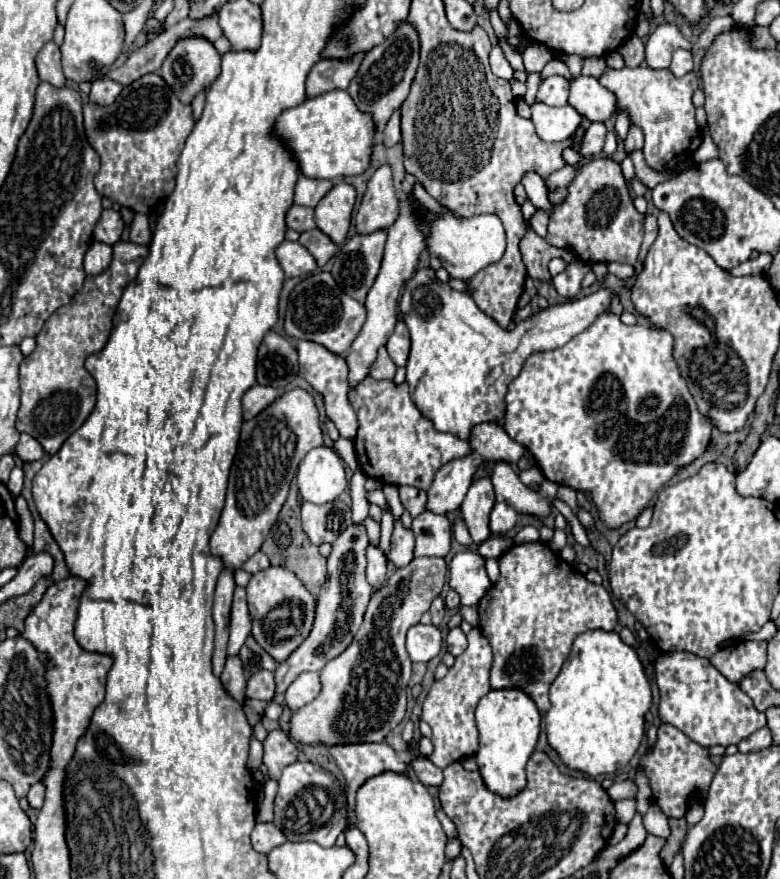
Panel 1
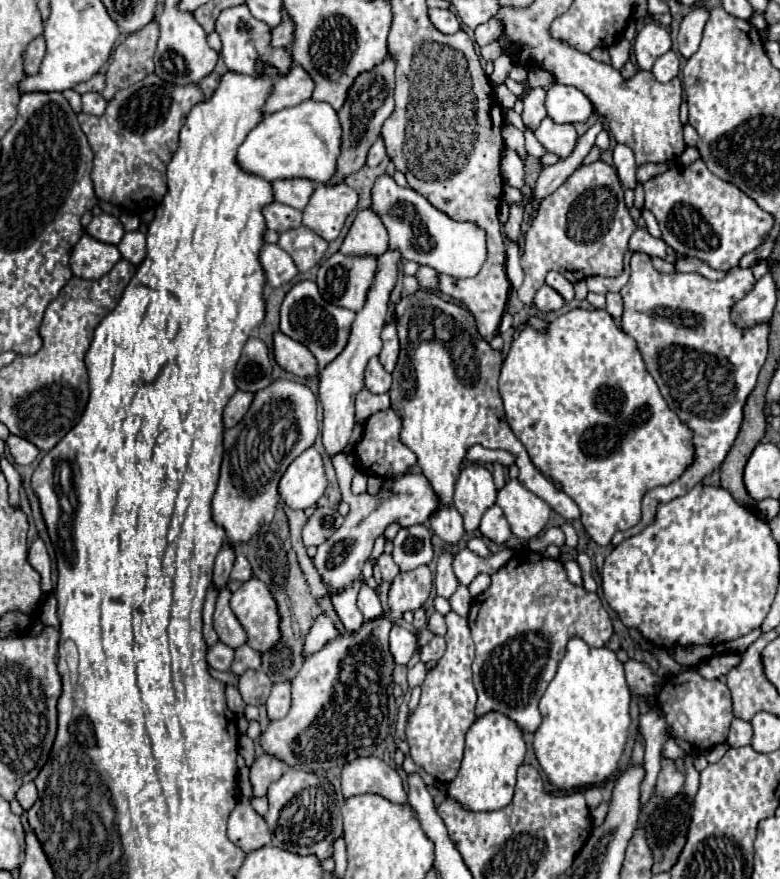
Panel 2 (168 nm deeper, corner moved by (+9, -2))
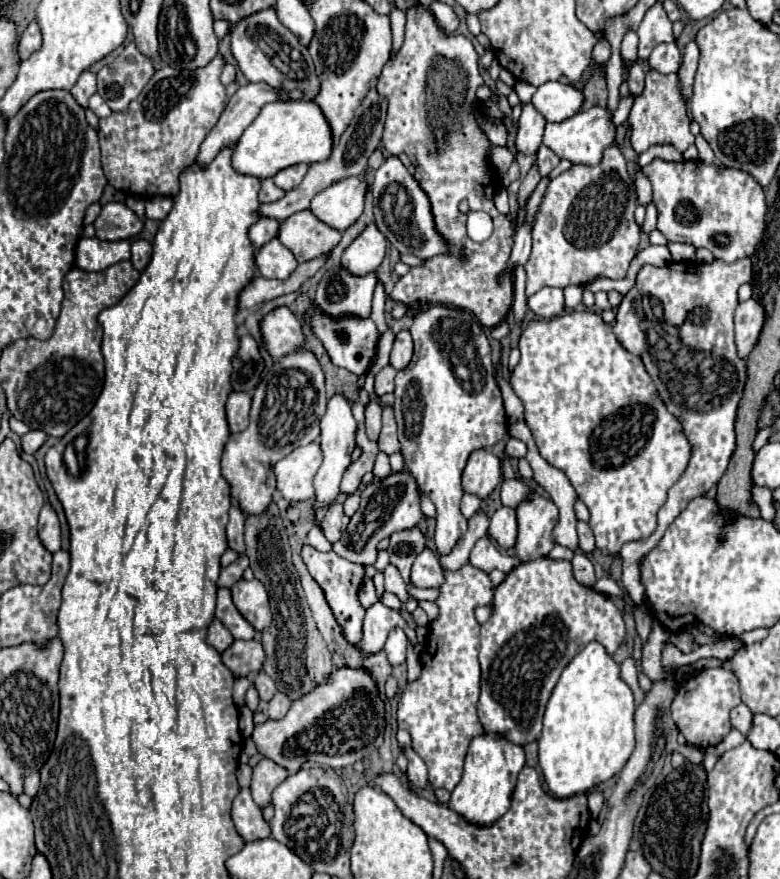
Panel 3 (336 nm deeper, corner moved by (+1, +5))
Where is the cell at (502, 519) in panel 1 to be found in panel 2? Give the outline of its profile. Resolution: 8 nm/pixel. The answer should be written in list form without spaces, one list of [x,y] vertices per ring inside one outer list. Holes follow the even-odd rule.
[[[494,504],[484,512],[482,522],[480,522],[480,532],[482,532],[482,536],[490,538],[496,544],[504,544],[512,536],[512,530],[510,530],[500,506]]]

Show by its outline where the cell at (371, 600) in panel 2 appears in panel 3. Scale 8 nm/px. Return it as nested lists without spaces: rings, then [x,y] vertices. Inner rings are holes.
[[[374,603],[364,617],[364,637],[360,641],[360,653],[364,655],[374,655],[384,649],[388,631],[396,627],[401,627],[409,638],[413,651],[419,655],[424,649],[424,643],[419,643],[414,629],[400,617],[398,611],[386,607],[384,603]]]

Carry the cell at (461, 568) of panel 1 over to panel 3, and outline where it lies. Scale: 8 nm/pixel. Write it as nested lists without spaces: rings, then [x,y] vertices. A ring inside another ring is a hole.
[[[482,537],[476,541],[476,545],[470,551],[470,565],[490,573],[492,569],[500,569],[510,573],[514,567],[520,565],[520,561],[516,557],[508,557],[504,555],[490,537]]]

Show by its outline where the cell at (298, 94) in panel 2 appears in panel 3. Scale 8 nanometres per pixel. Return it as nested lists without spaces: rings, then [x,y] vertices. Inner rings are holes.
[[[248,83],[248,85],[240,87],[230,97],[216,127],[202,141],[196,163],[200,167],[210,165],[222,149],[226,149],[238,141],[242,131],[260,113],[262,105],[278,101],[278,99],[280,99],[278,93],[274,93],[274,89],[270,89],[268,85],[262,85],[262,83]]]

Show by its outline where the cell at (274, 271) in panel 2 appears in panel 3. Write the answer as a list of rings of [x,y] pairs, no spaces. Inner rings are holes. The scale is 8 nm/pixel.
[[[272,239],[270,243],[262,245],[254,255],[258,273],[266,279],[286,279],[296,269],[294,255],[278,241]]]

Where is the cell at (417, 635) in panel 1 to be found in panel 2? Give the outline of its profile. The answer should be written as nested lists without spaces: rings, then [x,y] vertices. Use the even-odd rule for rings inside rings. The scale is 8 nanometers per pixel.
[[[394,626],[390,632],[390,652],[396,664],[408,664],[418,650],[418,636],[402,626]]]

